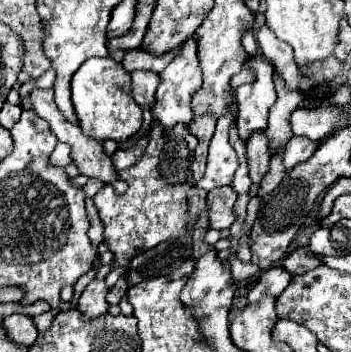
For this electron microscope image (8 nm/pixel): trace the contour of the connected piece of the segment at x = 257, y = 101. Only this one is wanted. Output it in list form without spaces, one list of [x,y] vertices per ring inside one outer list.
[[[256,54],[256,56],[250,56],[244,66],[254,68],[258,78],[254,84],[244,84],[236,90],[236,98],[238,98],[236,130],[242,142],[246,142],[252,136],[252,132],[266,130],[268,110],[276,102],[272,62]]]

